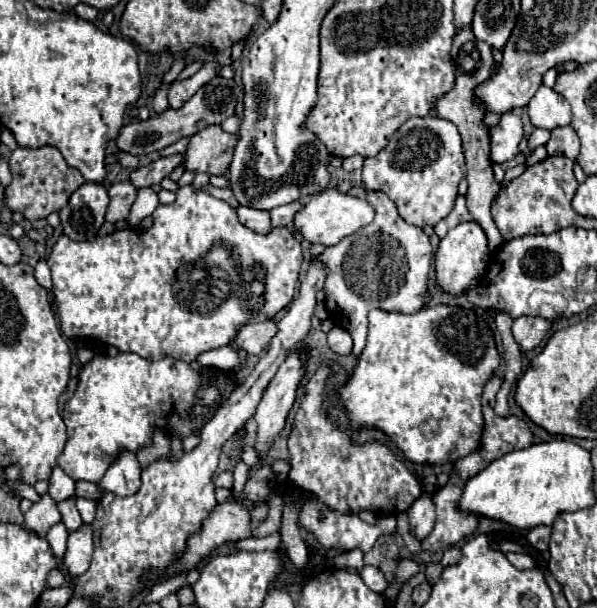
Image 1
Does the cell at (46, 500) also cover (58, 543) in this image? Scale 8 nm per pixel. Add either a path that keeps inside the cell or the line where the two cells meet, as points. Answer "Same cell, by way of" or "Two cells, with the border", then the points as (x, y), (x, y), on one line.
Two cells, with the border (46, 537), (48, 531), (53, 526), (55, 526), (55, 524), (62, 523)

